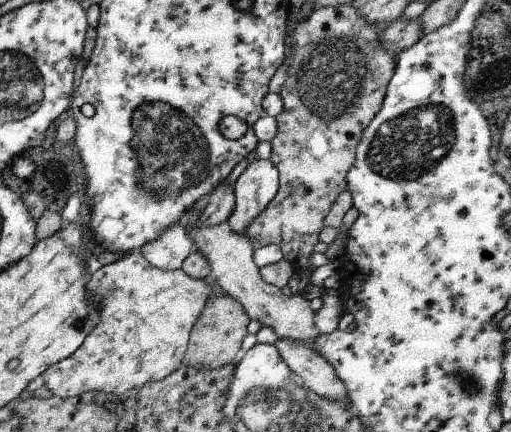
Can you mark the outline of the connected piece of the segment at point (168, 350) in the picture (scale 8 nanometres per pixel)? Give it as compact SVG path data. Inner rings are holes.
M134 252L134 254L130 253L113 263L94 267L91 270L91 274L88 276L85 285L86 298L89 298L92 304L96 304L96 306L100 308L100 310L98 310L98 308L94 308L95 314L98 318L100 318L100 320L98 320L98 324L96 324L96 326L94 326L94 328L86 334L86 338L82 340L80 346L78 346L72 354L69 354L66 358L64 358L64 360L60 360L60 362L52 364L52 366L49 366L40 375L44 386L47 387L54 396L58 396L58 398L74 397L84 392L94 391L103 392L104 394L112 394L113 396L116 396L116 401L119 398L121 401L126 400L126 398L130 396L136 396L138 389L142 388L146 382L159 381L166 378L166 376L182 365L182 358L184 358L184 352L188 344L190 329L194 326L198 316L200 316L204 303L208 300L208 297L213 294L210 290L210 286L205 282L205 278L190 278L190 276L184 274L184 271L181 268L174 270L160 270L159 268L154 268L146 262L146 259L140 252Z

